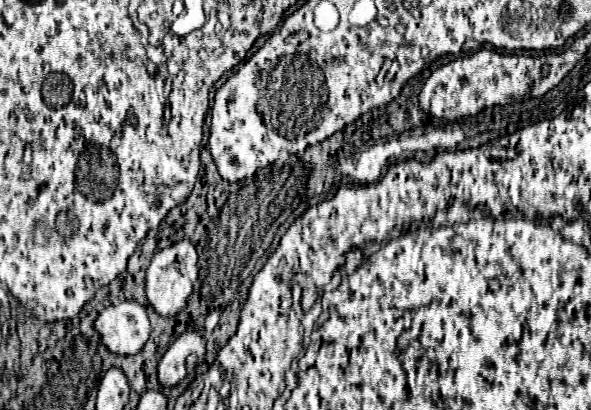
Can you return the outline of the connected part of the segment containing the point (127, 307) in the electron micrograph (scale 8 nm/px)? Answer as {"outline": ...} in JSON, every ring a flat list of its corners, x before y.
{"outline":[[134,300,102,308,94,320,100,342,114,354,138,354,150,336,150,322,144,306]]}

